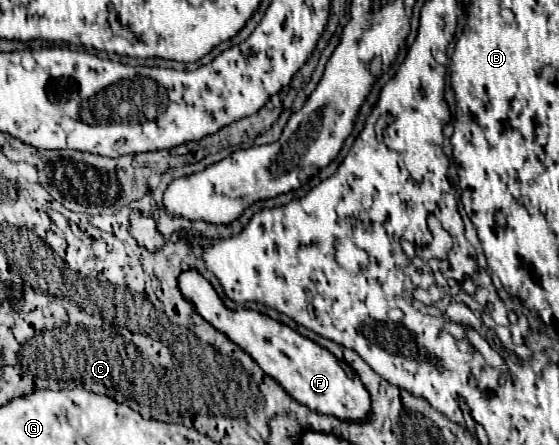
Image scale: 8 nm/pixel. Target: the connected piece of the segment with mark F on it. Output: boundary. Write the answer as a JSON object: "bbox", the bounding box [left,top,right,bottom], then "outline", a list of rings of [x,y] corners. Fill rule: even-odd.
{"bbox":[180,271,372,421],"outline":[[[186,271],[180,275],[180,291],[186,299],[194,303],[196,311],[208,323],[212,323],[218,331],[226,333],[230,341],[242,347],[264,369],[266,375],[276,379],[288,391],[288,395],[292,395],[302,405],[344,421],[364,421],[372,413],[370,395],[362,381],[358,377],[350,379],[342,367],[342,361],[328,349],[320,347],[308,337],[302,337],[288,325],[270,319],[268,315],[260,315],[250,309],[226,309],[214,287],[198,271]]]}

